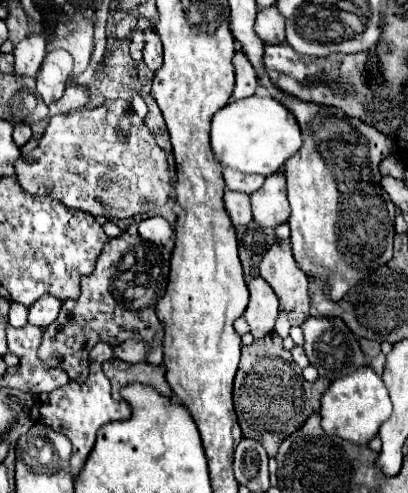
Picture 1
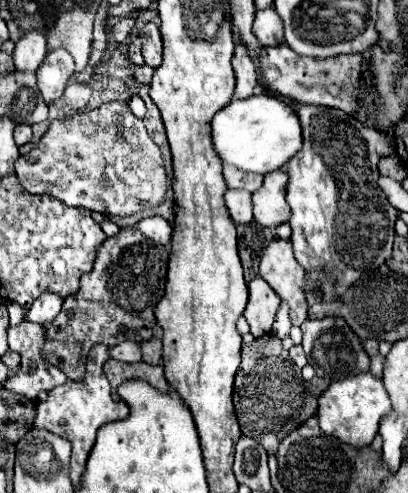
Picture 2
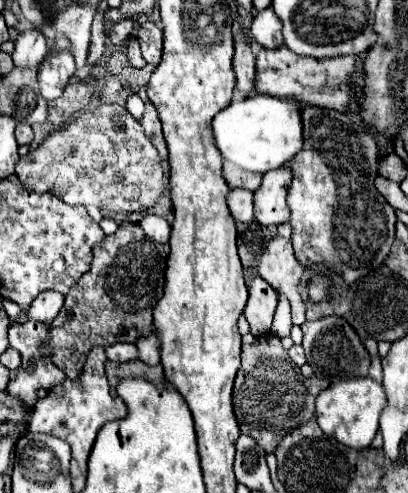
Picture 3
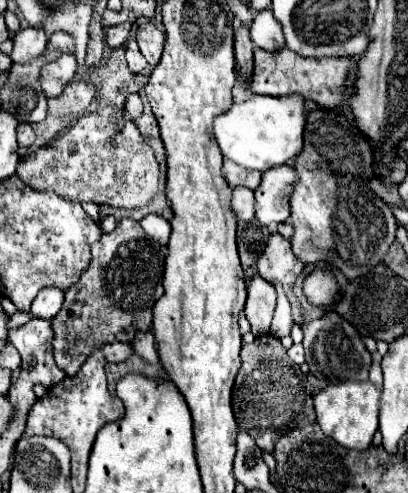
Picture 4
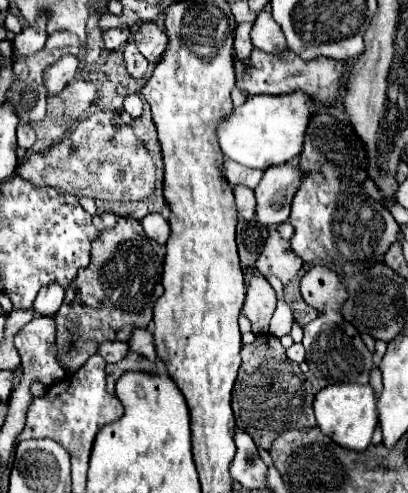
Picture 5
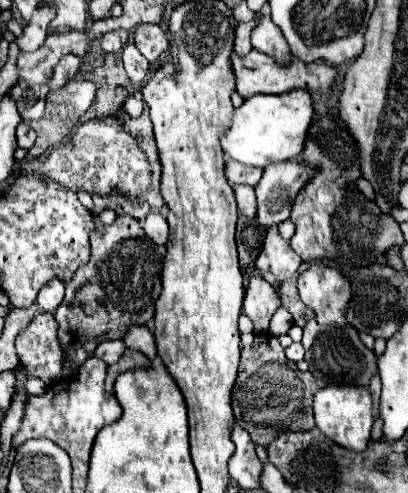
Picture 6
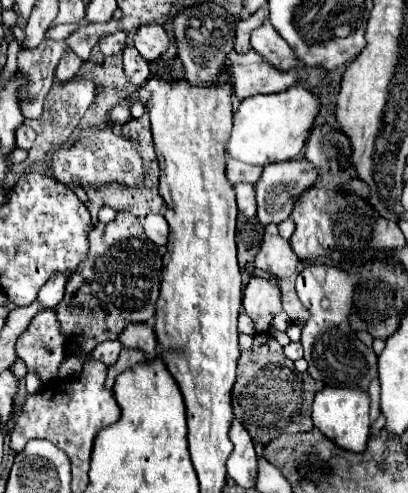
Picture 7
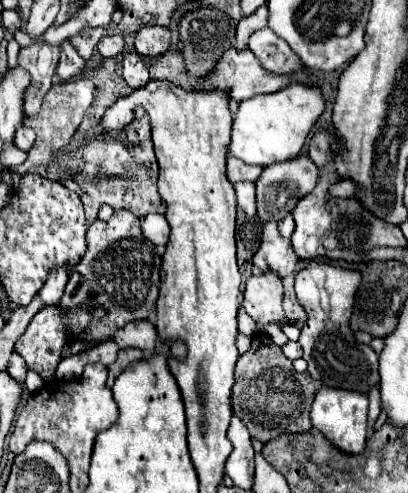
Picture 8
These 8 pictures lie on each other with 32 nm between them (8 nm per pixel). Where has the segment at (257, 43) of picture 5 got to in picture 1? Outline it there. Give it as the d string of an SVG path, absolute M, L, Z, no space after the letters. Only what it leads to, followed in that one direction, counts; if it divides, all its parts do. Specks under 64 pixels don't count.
M274 6L264 8L256 16L254 32L264 44L282 44L284 42L284 18L276 12Z

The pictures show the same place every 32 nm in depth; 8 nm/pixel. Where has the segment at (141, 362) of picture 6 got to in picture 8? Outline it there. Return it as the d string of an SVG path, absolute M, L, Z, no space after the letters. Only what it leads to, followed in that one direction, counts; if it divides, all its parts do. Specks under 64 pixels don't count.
M120 350L118 352L118 358L116 362L110 366L110 376L108 376L108 386L114 384L114 378L132 362L136 362L138 358L142 358L142 352L140 350Z

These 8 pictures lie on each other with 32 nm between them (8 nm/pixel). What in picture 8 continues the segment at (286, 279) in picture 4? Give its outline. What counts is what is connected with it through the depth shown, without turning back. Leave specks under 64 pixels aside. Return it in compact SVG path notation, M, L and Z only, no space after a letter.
M268 220L262 228L262 240L260 240L260 248L252 258L254 266L260 270L276 270L280 276L292 274L296 264L298 264L298 256L292 250L292 244L288 238L282 238L282 234L278 232L278 224L274 220Z

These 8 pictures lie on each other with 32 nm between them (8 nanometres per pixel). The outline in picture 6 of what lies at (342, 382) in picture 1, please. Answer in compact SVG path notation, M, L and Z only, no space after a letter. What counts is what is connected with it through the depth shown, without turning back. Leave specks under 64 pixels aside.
M326 386L314 396L314 420L316 428L324 432L324 436L332 438L342 448L362 452L370 442L372 430L372 396L368 388L362 386Z

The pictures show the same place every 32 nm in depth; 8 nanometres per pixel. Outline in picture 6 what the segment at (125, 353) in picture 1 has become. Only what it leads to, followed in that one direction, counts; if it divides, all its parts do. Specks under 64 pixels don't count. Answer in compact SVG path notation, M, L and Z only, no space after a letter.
M112 340L112 342L102 342L98 344L94 356L100 356L106 364L116 364L118 358L124 352L124 342L122 340Z

